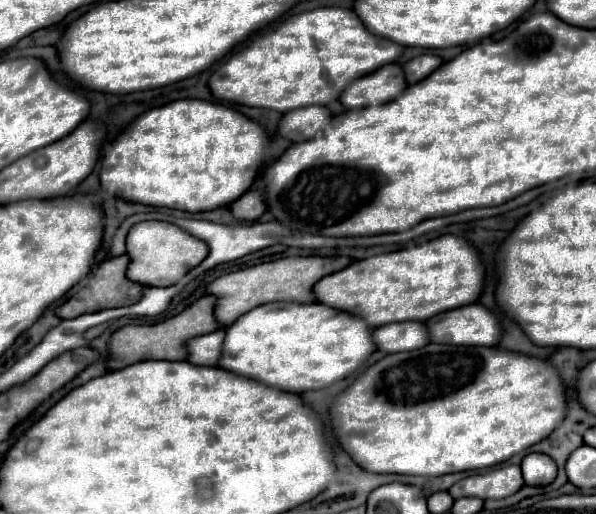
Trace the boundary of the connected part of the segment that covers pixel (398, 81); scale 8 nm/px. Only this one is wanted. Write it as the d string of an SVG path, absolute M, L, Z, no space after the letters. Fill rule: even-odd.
M386 64L386 68L378 68L378 72L370 72L370 76L360 76L360 80L350 84L338 100L346 108L364 108L372 104L386 104L400 96L404 88L406 82L402 68L398 64Z

